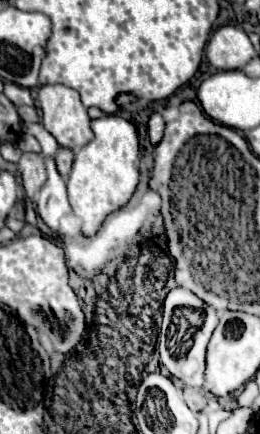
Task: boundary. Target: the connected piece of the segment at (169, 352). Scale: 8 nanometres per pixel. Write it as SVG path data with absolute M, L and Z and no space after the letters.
M175 288L163 300L163 320L157 338L161 364L187 386L201 388L205 382L205 348L217 328L217 320L217 312L187 288Z

